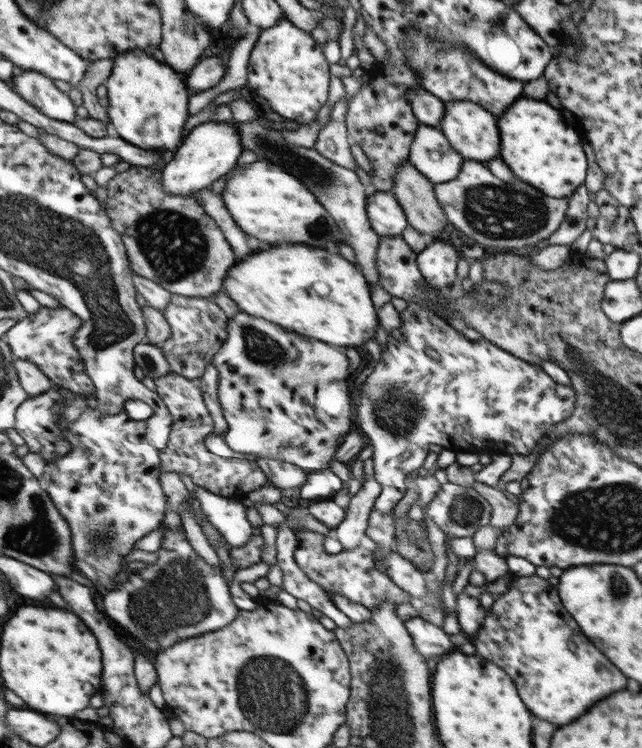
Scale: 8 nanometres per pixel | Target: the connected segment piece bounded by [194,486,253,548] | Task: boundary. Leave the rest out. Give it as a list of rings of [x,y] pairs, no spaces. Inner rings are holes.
[[[201,486],[196,487],[194,496],[200,501],[206,518],[219,530],[230,548],[249,543],[253,526],[246,519],[247,508],[242,503],[214,494]]]

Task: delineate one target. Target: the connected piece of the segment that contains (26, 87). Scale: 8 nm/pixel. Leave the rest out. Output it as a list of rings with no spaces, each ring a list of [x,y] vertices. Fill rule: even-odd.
[[[27,69],[21,75],[13,77],[12,85],[17,93],[24,98],[28,103],[38,107],[44,114],[47,114],[54,120],[61,120],[62,122],[74,123],[80,117],[78,115],[78,106],[74,104],[72,96],[69,93],[60,90],[56,86],[53,78],[42,74],[39,70]]]

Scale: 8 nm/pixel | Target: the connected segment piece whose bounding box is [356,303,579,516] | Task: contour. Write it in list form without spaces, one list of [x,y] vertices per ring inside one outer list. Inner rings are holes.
[[[408,303],[406,310],[399,313],[399,317],[400,327],[398,330],[402,333],[403,340],[395,340],[391,336],[388,338],[387,347],[386,349],[382,349],[382,357],[380,357],[374,371],[360,383],[360,404],[356,412],[358,416],[358,424],[356,427],[360,427],[360,430],[364,432],[363,436],[367,439],[368,443],[370,442],[370,446],[374,449],[374,453],[371,456],[374,464],[373,475],[382,487],[380,496],[375,500],[373,506],[378,512],[390,516],[396,504],[398,504],[398,501],[406,494],[407,486],[405,480],[410,472],[422,468],[422,464],[424,464],[424,460],[426,460],[426,456],[428,456],[430,452],[428,449],[430,444],[441,446],[455,453],[468,451],[470,453],[488,453],[489,455],[504,453],[508,455],[520,454],[526,456],[531,453],[542,437],[548,433],[550,426],[554,426],[556,422],[564,422],[566,418],[576,410],[579,396],[576,393],[575,387],[558,383],[541,368],[540,364],[534,365],[528,361],[521,360],[521,357],[514,356],[513,353],[506,352],[506,349],[500,348],[494,344],[494,342],[483,338],[476,342],[470,341],[458,330],[458,326],[446,322],[442,317],[439,317],[422,306],[422,304]],[[427,348],[434,349],[440,355],[439,361],[430,359],[430,356],[426,353]]]

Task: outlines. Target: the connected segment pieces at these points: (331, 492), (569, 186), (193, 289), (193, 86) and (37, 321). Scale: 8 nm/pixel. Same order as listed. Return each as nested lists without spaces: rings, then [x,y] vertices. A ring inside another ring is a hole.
[[[329,468],[314,471],[307,474],[305,484],[298,491],[299,498],[314,501],[332,499],[344,485],[343,480],[338,478]]]
[[[524,96],[516,100],[512,108],[514,112],[510,112],[510,116],[500,116],[502,140],[506,140],[501,159],[517,179],[531,184],[540,192],[546,193],[546,196],[570,199],[580,184],[584,184],[588,172],[588,162],[580,136],[570,126],[566,126],[562,114],[558,116],[558,110],[546,102],[530,100]]]
[[[131,165],[131,167],[115,176],[109,182],[109,195],[107,206],[110,216],[113,218],[115,227],[122,233],[125,238],[126,248],[130,248],[130,260],[134,274],[141,276],[154,282],[157,282],[162,288],[171,292],[172,295],[180,295],[183,297],[202,297],[209,299],[212,294],[222,290],[222,282],[226,282],[226,272],[234,266],[236,258],[228,246],[228,242],[224,240],[224,233],[221,231],[220,226],[216,226],[217,221],[211,217],[203,207],[198,204],[194,195],[171,195],[165,191],[163,187],[163,172],[162,169],[151,169],[150,167],[141,167],[138,165]]]
[[[219,55],[202,57],[199,63],[189,72],[186,84],[190,92],[199,93],[205,90],[215,90],[219,80],[225,75],[226,66],[221,64]]]
[[[43,306],[40,312],[28,315],[19,321],[16,327],[8,332],[8,342],[18,359],[34,362],[57,388],[71,388],[84,396],[97,394],[94,380],[88,375],[82,353],[75,344],[76,336],[82,330],[84,320],[72,310],[61,306],[58,309]]]

